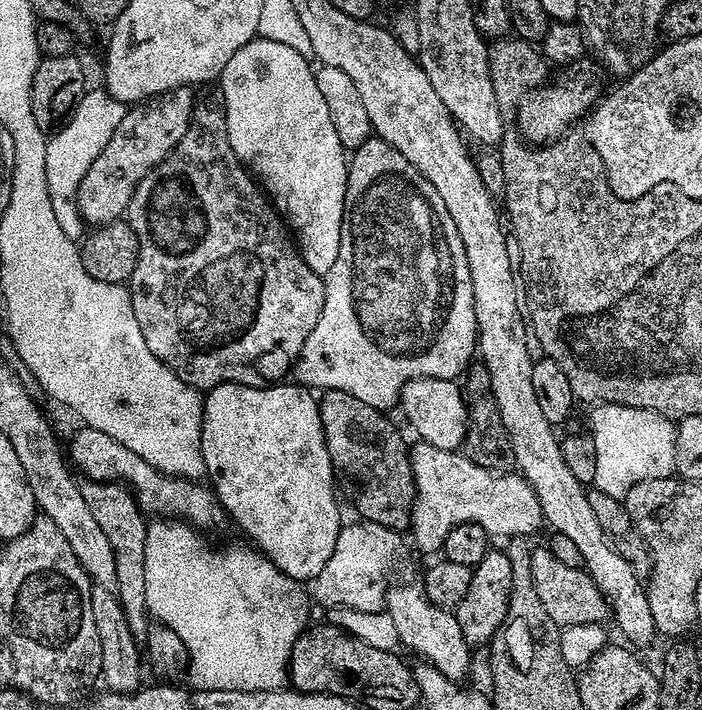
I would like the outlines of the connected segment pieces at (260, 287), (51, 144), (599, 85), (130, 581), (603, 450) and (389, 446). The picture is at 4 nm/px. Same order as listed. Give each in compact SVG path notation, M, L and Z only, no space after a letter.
M219 86L201 87L198 95L192 101L192 121L186 134L182 134L178 146L174 146L172 153L158 166L154 166L150 170L150 174L146 174L146 178L142 178L142 182L138 182L138 190L134 190L134 198L130 198L130 206L126 213L128 225L134 230L136 236L142 236L142 240L144 238L148 238L148 240L160 238L166 232L180 232L180 234L190 234L186 238L212 238L214 246L218 246L218 252L214 252L214 254L220 254L220 256L222 256L222 252L228 254L230 272L226 272L226 276L214 276L214 282L210 286L210 304L192 304L190 302L184 306L184 310L188 314L184 314L184 310L182 310L182 314L180 314L180 310L176 310L176 312L166 314L166 318L148 318L148 310L142 310L142 302L140 302L140 284L142 284L140 278L131 278L126 284L134 306L134 318L138 318L138 322L142 322L142 326L144 326L142 338L146 338L146 346L150 346L150 354L157 356L167 368L174 370L174 374L178 374L178 378L182 378L182 382L186 382L191 388L201 390L207 390L219 384L245 384L263 388L269 384L283 381L287 377L284 375L287 372L289 375L293 371L295 362L300 357L302 346L306 342L306 338L310 338L310 330L314 330L314 322L318 322L324 305L324 280L314 270L310 270L310 266L306 266L306 262L300 257L297 245L280 213L276 211L271 199L262 191L261 185L257 183L252 173L241 164L239 158L234 154L232 144L228 141L227 118L228 111L224 108L224 95Z
M89 89L72 115L71 119L48 140L46 152L47 189L50 190L51 205L58 226L65 231L66 236L77 241L83 237L85 224L77 205L78 186L98 154L117 129L119 122L125 116L127 107L120 100L109 95L107 89Z
M581 58L575 64L567 65L561 72L564 73L556 81L553 79L547 86L527 93L524 99L519 101L514 113L517 124L515 127L518 129L519 135L529 145L539 146L560 139L571 129L568 127L580 115L583 117L585 114L591 113L594 105L601 99L602 93L605 91L605 73L595 59Z
M84 478L79 481L79 486L86 506L90 506L90 514L94 514L98 526L102 526L106 539L110 541L110 550L114 550L114 591L120 600L126 622L133 636L147 637L150 631L150 617L146 606L146 534L149 521L144 520L144 512L136 501L137 493L129 485L111 480Z
M597 403L592 412L590 435L594 442L598 470L595 491L624 499L624 495L643 480L672 476L676 466L676 424L656 412L621 404Z
M324 390L319 393L318 403L320 405L320 417L322 418L322 430L324 431L324 441L326 442L326 450L332 459L332 467L340 477L338 480L339 487L352 495L352 504L356 507L357 517L360 520L369 520L383 528L399 530L399 528L407 529L412 519L412 504L416 500L416 483L414 482L414 474L412 473L412 457L410 455L409 441L404 441L404 436L391 424L385 413L379 412L374 406L366 406L366 402L354 398L354 394L346 394L346 390Z

